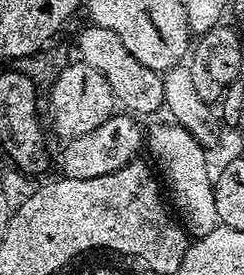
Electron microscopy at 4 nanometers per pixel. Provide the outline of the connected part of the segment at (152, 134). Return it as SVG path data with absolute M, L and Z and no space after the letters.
M175 121L167 122L156 123L152 128L150 126L147 128L146 151L152 154L151 162L170 196L174 211L176 206L175 214L178 216L180 226L193 240L198 240L206 237L206 233L210 233L214 228L221 226L218 209L214 206L212 188L214 175L211 170L208 172L209 152L183 125Z

